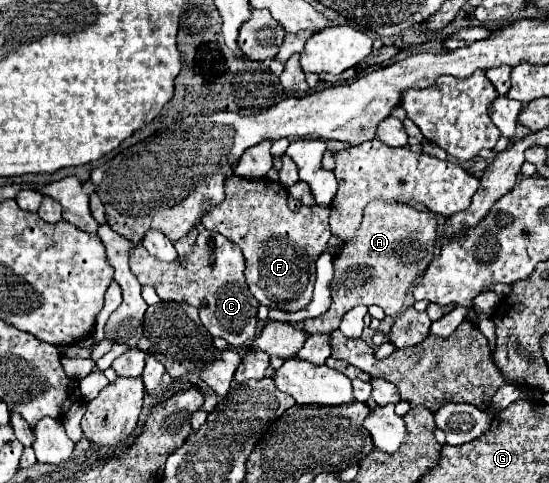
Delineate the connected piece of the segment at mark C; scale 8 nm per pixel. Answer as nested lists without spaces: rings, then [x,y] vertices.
[[[201,231],[189,257],[177,257],[171,263],[151,257],[141,245],[131,251],[131,271],[141,285],[155,287],[163,301],[179,301],[199,309],[201,321],[213,337],[225,339],[231,347],[241,347],[255,335],[259,303],[245,281],[245,257],[239,245],[213,231]]]

